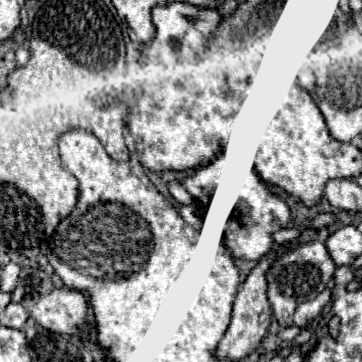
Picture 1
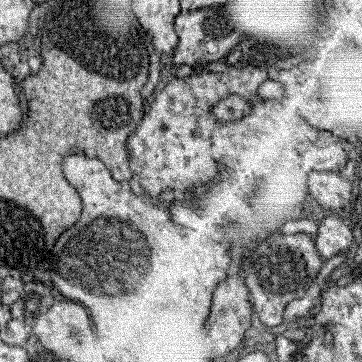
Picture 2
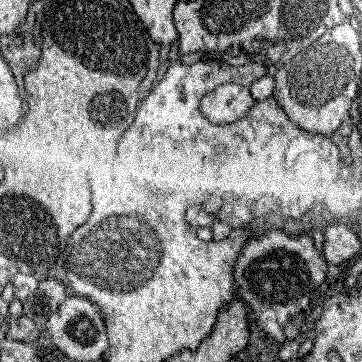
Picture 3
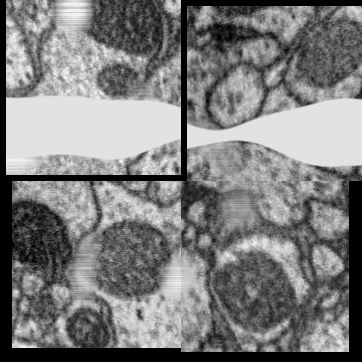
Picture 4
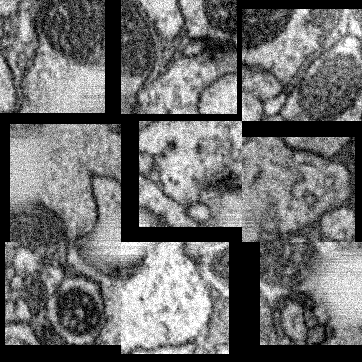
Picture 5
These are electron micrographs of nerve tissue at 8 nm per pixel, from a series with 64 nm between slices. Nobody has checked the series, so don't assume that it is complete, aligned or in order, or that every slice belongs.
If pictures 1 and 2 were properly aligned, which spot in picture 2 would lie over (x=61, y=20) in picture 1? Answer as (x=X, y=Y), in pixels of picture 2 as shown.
(x=74, y=25)

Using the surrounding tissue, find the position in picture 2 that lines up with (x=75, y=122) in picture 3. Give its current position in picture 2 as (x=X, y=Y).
(x=78, y=128)

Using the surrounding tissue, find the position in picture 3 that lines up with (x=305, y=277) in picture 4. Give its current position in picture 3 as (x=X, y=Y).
(x=323, y=260)

